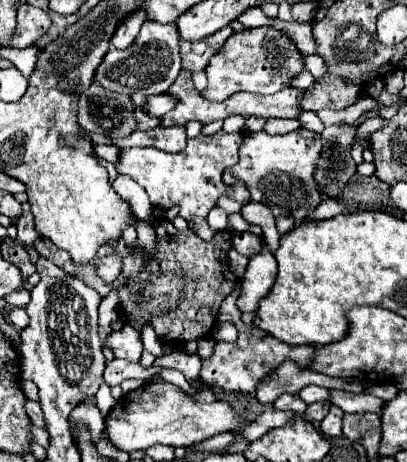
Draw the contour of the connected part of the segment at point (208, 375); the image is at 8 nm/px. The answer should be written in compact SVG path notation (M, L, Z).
M239 333L235 343L215 343L213 353L207 359L201 359L201 379L203 383L223 389L223 391L239 391L239 393L249 393L255 391L259 381L265 379L281 361L291 359L299 367L307 367L309 359L313 357L313 347L289 347L287 343L281 343L279 339L273 339L271 335L267 337L253 337L251 333Z

